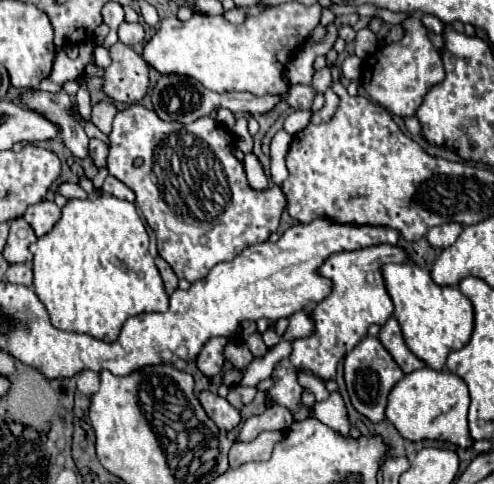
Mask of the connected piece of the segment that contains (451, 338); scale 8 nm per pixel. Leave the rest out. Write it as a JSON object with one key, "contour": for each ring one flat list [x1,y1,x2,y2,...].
{"contour":[[414,262,384,264,382,274,386,280,386,290,394,302,394,316,400,322,406,346,430,368,442,370,448,352,464,348,472,336,472,302,456,286,436,286,430,272,422,270]]}

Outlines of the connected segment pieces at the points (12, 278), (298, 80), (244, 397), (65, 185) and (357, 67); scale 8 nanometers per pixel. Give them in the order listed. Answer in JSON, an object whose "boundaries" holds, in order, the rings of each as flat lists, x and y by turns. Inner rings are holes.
{"boundaries":[[[12,264,6,272,6,280,20,286,32,286,32,268,26,264]],[[330,24,328,26,328,34,326,34,326,38,322,42,304,44,300,54,288,62,286,72,284,72,284,82,290,84,290,86,292,84,310,84,312,74,314,74,314,70,312,70,314,58,316,56,324,56,332,48,336,36,338,36,338,30,336,30,334,24]],[[232,386,226,400,236,408,242,410,246,404,250,404,256,398,256,388,244,388,244,386]],[[62,182,58,188,56,188,56,194,62,194,64,198,86,198,88,194,78,186,78,184,72,184,72,182]],[[348,56,342,64,342,80,344,82,360,80,360,72,362,72,362,60,358,56]]]}

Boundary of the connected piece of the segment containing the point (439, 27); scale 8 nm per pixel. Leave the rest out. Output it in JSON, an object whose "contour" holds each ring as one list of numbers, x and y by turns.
{"contour":[[423,15,421,21,426,28,438,35,442,35,446,27,445,23,432,15]]}

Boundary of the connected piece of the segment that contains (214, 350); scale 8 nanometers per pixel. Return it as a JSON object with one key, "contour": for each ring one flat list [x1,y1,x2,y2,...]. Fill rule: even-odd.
{"contour":[[220,336,220,338,212,338,212,340,208,340,208,344,204,344,200,354,196,356,196,366,204,376,212,378,222,372,224,362,226,362,224,348,228,342,230,342,230,338]]}

